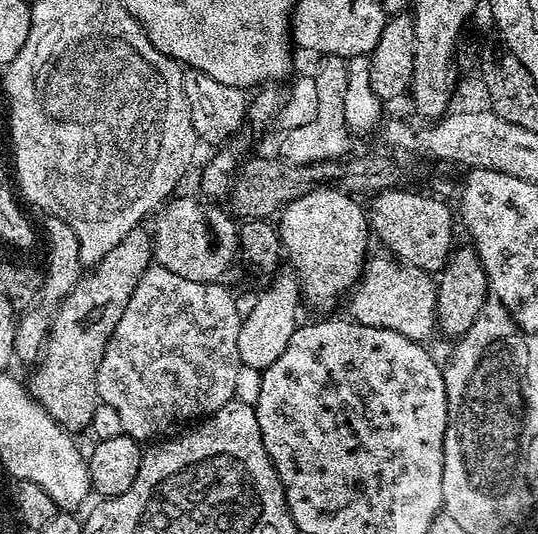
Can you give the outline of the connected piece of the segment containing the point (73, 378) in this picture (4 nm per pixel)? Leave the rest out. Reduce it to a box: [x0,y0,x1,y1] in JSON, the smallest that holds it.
[29,227,152,430]

